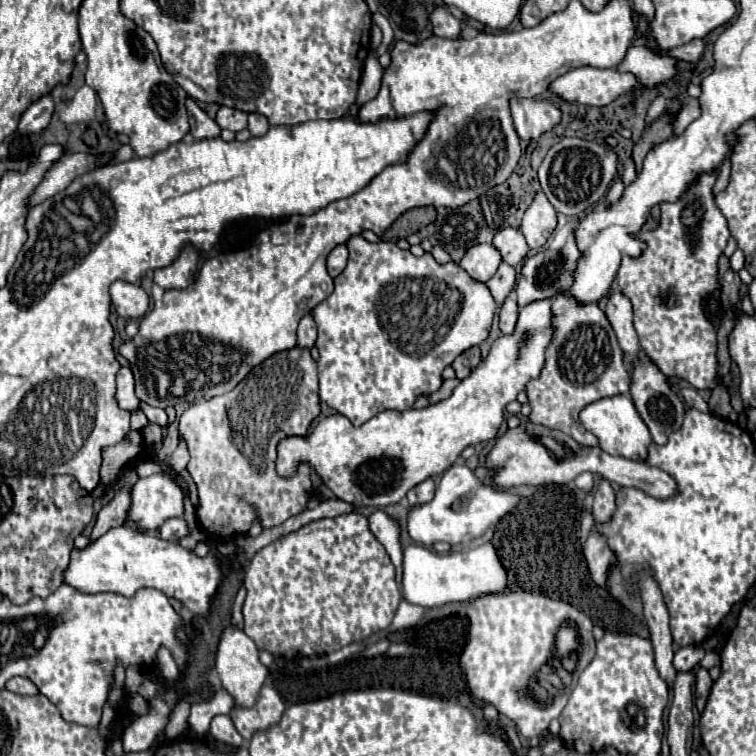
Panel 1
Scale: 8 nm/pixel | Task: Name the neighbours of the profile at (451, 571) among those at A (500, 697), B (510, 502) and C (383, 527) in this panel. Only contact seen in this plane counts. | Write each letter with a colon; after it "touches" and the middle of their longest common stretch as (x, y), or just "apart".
A: touches (473, 599)
B: touches (422, 545)
C: touches (401, 568)

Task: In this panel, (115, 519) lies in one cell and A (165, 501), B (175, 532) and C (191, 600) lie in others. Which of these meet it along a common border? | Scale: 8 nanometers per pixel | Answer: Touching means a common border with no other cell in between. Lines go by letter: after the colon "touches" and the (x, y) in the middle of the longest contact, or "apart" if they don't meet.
A: touches (128, 508)
B: apart
C: touches (107, 531)

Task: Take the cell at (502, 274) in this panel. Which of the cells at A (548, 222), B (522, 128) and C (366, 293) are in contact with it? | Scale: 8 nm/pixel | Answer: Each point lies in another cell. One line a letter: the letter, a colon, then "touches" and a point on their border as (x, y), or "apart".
A: apart
B: apart
C: touches (490, 294)

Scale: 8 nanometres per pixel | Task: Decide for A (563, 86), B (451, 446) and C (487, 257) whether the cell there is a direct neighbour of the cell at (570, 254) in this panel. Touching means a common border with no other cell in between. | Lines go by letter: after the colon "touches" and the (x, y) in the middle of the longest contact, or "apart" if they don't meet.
A: apart
B: touches (536, 301)
C: apart

